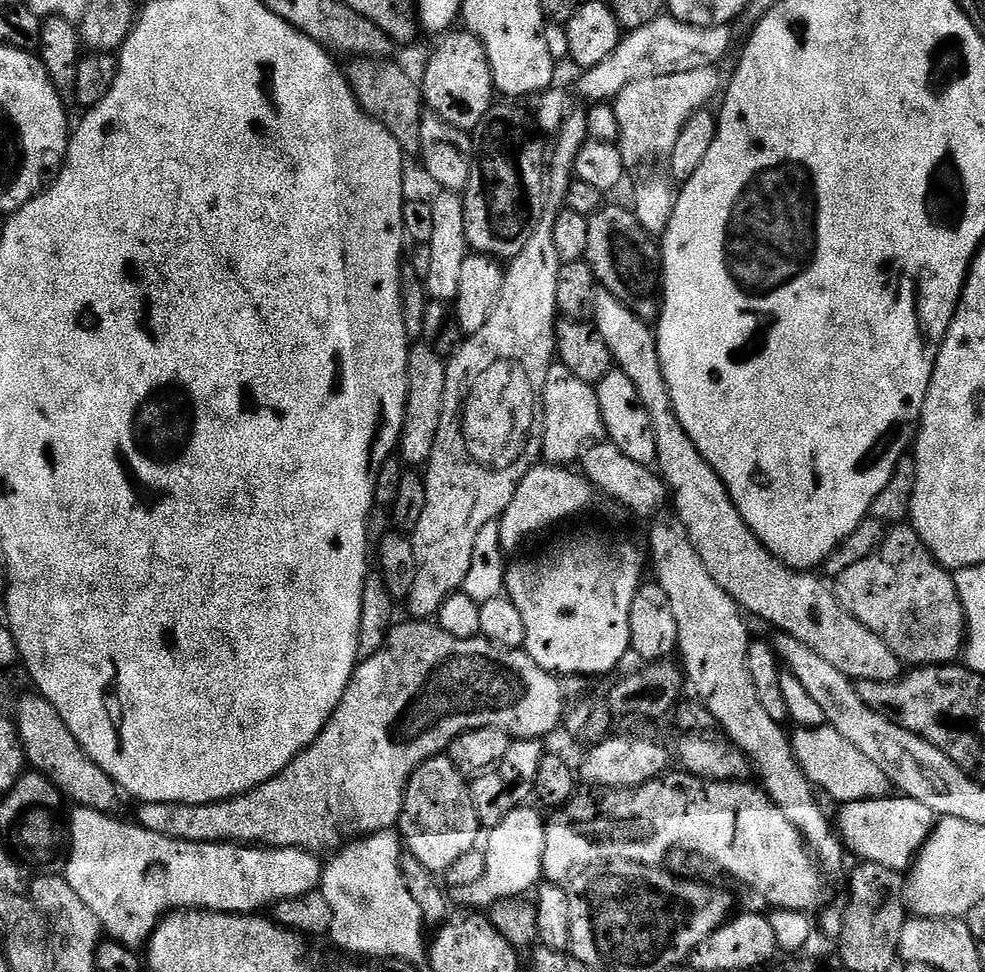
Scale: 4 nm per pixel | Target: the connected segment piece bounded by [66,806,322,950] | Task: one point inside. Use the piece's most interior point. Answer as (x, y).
(132, 878)

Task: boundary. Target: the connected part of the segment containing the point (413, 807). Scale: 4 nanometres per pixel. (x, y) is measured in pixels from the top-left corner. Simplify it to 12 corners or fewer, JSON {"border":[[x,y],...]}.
{"border":[[444,754],[408,780],[398,832],[437,874],[477,847],[466,777]]}

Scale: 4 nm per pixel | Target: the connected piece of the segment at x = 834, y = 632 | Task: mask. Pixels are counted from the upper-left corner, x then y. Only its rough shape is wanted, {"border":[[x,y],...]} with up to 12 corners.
{"border":[[609,292],[594,327],[650,413],[710,578],[849,680],[902,662],[752,533],[674,410],[656,334]]}

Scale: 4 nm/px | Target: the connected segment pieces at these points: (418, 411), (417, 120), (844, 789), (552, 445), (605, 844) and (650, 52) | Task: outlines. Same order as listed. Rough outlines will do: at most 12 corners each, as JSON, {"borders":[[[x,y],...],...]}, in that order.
{"borders":[[[408,350],[398,456],[427,465],[446,394],[445,357]],[[352,58],[360,109],[409,157],[426,114],[419,83],[392,58]],[[836,728],[790,739],[809,782],[845,805],[892,781]],[[554,362],[541,457],[570,466],[607,437],[596,389]],[[669,775],[577,794],[543,879],[693,852],[773,909],[825,907],[763,787]],[[661,14],[576,88],[612,102],[630,82],[723,65],[733,29]]]}

